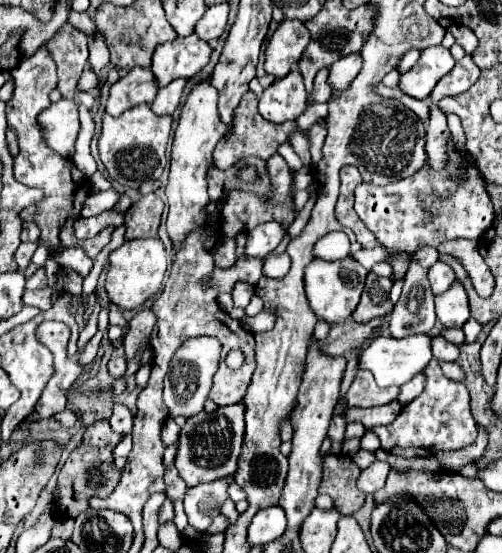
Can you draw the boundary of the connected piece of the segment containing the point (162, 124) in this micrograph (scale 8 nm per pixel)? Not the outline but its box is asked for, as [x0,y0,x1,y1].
[99,104,171,188]

